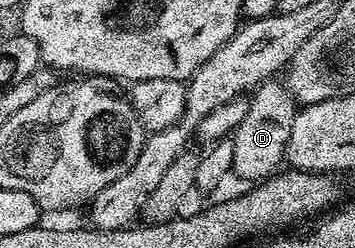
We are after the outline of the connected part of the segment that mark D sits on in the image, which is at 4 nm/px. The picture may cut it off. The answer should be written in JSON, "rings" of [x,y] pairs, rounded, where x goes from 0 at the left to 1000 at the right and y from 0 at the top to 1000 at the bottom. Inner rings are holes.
{"rings":[[[755,315],[707,371],[693,464],[668,508],[659,548],[659,641],[651,702],[699,730],[741,730],[780,702],[786,657],[803,653],[817,569],[817,520],[839,419],[820,363],[786,315]]]}

